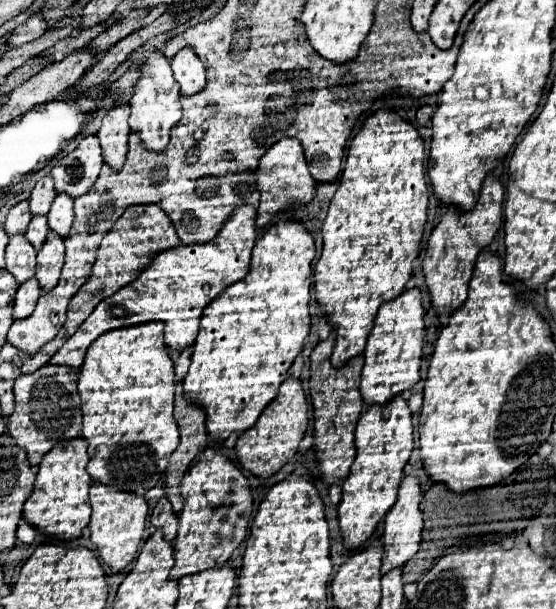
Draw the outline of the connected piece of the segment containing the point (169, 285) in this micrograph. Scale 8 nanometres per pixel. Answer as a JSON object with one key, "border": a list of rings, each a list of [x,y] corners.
{"border":[[[240,206],[230,216],[230,222],[222,226],[218,238],[208,246],[178,246],[174,250],[166,250],[154,258],[154,262],[134,280],[130,286],[124,286],[108,300],[100,302],[90,318],[78,328],[74,336],[70,336],[64,346],[50,360],[52,364],[80,368],[90,344],[116,328],[138,326],[146,322],[164,322],[164,342],[168,348],[180,352],[190,348],[196,340],[202,310],[230,284],[242,280],[250,268],[252,248],[258,238],[258,230],[254,226],[256,208]]]}

